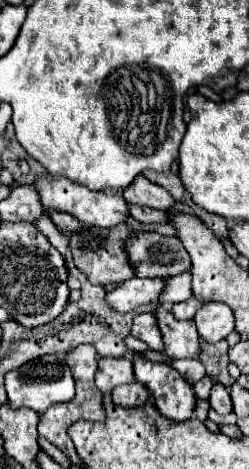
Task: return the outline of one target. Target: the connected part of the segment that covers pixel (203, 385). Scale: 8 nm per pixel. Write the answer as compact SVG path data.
M205 376L205 378L201 378L199 382L195 382L195 384L193 384L193 390L195 390L195 394L197 394L199 398L209 398L211 386L213 386L211 378L209 378L209 376Z

